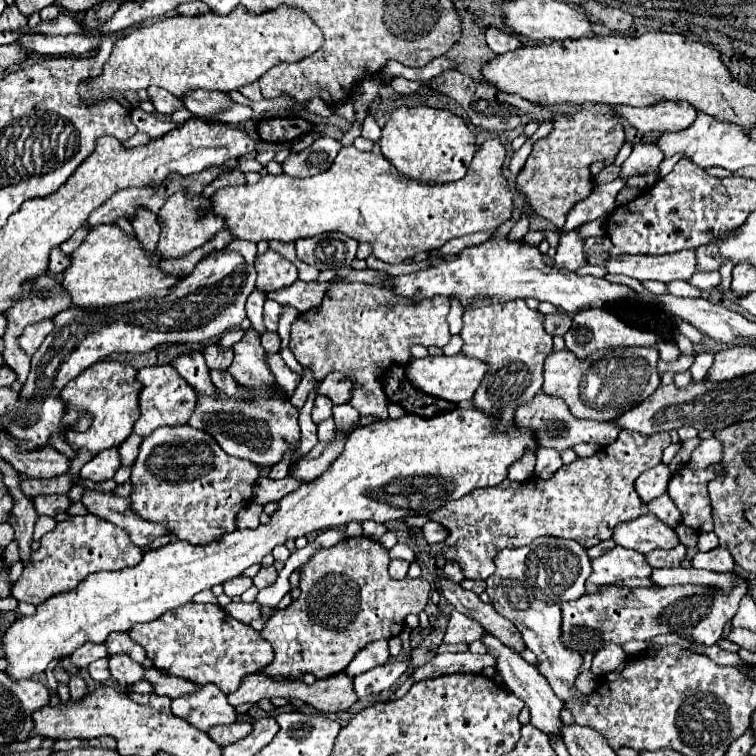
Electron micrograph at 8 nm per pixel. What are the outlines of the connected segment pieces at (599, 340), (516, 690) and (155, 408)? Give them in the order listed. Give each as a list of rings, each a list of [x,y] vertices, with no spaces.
[[[589,308],[583,312],[577,312],[573,316],[573,326],[569,328],[569,332],[563,336],[565,338],[565,346],[569,352],[573,352],[579,358],[585,358],[589,354],[593,354],[595,350],[601,348],[617,348],[617,346],[653,346],[657,342],[657,336],[653,332],[641,332],[637,328],[627,326],[625,322],[621,322],[615,314],[607,312],[605,308]]]
[[[483,634],[481,636],[481,642],[485,644],[487,648],[487,654],[495,656],[497,660],[497,672],[501,674],[503,678],[503,684],[517,696],[521,698],[529,710],[531,710],[531,724],[537,726],[541,732],[545,734],[559,734],[559,724],[561,724],[561,718],[559,718],[559,712],[563,708],[563,702],[551,692],[551,686],[547,684],[547,678],[543,674],[539,674],[539,670],[535,666],[531,666],[529,662],[525,662],[519,654],[511,652],[501,640],[497,640],[495,636],[491,634]]]
[[[171,364],[165,366],[151,366],[143,368],[137,372],[137,380],[141,382],[141,392],[139,392],[139,410],[141,418],[135,422],[133,432],[141,438],[147,438],[153,430],[161,426],[183,426],[191,418],[195,404],[197,404],[197,394],[193,388],[175,372]]]

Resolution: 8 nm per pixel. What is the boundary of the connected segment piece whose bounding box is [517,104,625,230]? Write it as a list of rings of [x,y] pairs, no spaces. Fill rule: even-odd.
[[[585,106],[575,114],[561,116],[553,122],[553,132],[533,144],[533,152],[517,174],[517,190],[537,215],[551,221],[561,230],[571,206],[583,200],[591,190],[589,164],[615,158],[625,144],[625,132],[619,116],[609,106]]]

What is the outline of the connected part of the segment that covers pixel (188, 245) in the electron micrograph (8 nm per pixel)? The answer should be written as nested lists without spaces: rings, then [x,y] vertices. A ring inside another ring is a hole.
[[[185,192],[173,194],[161,208],[159,212],[159,224],[161,224],[161,238],[157,244],[157,250],[163,260],[173,260],[173,258],[183,258],[195,248],[207,244],[213,240],[213,236],[223,230],[223,220],[219,216],[195,216],[195,208],[203,204],[203,196],[195,196],[191,200],[185,198]]]

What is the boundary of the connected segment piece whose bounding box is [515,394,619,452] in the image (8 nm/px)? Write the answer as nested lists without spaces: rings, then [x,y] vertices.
[[[537,394],[535,400],[531,400],[531,404],[523,404],[521,408],[517,408],[515,422],[519,428],[531,430],[539,448],[555,448],[559,452],[573,448],[575,444],[581,444],[581,442],[595,442],[595,444],[607,446],[619,434],[619,428],[615,428],[611,422],[573,418],[567,404],[563,404],[563,402],[559,402],[559,398],[553,398],[547,394]]]

